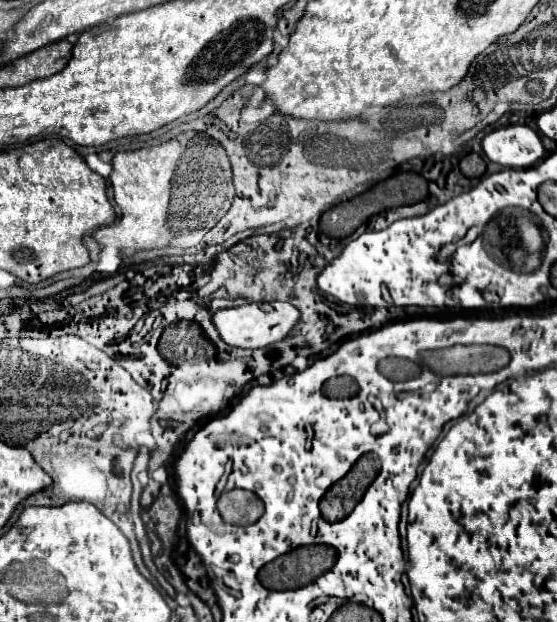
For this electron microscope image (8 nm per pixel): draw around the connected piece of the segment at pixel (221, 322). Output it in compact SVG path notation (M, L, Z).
M271 301L271 303L249 303L241 307L231 307L231 309L221 309L213 315L213 323L221 335L221 339L227 345L233 347L243 347L243 349L259 349L267 347L271 343L277 343L289 335L289 331L297 325L301 319L301 313L297 307L291 303L283 301Z

